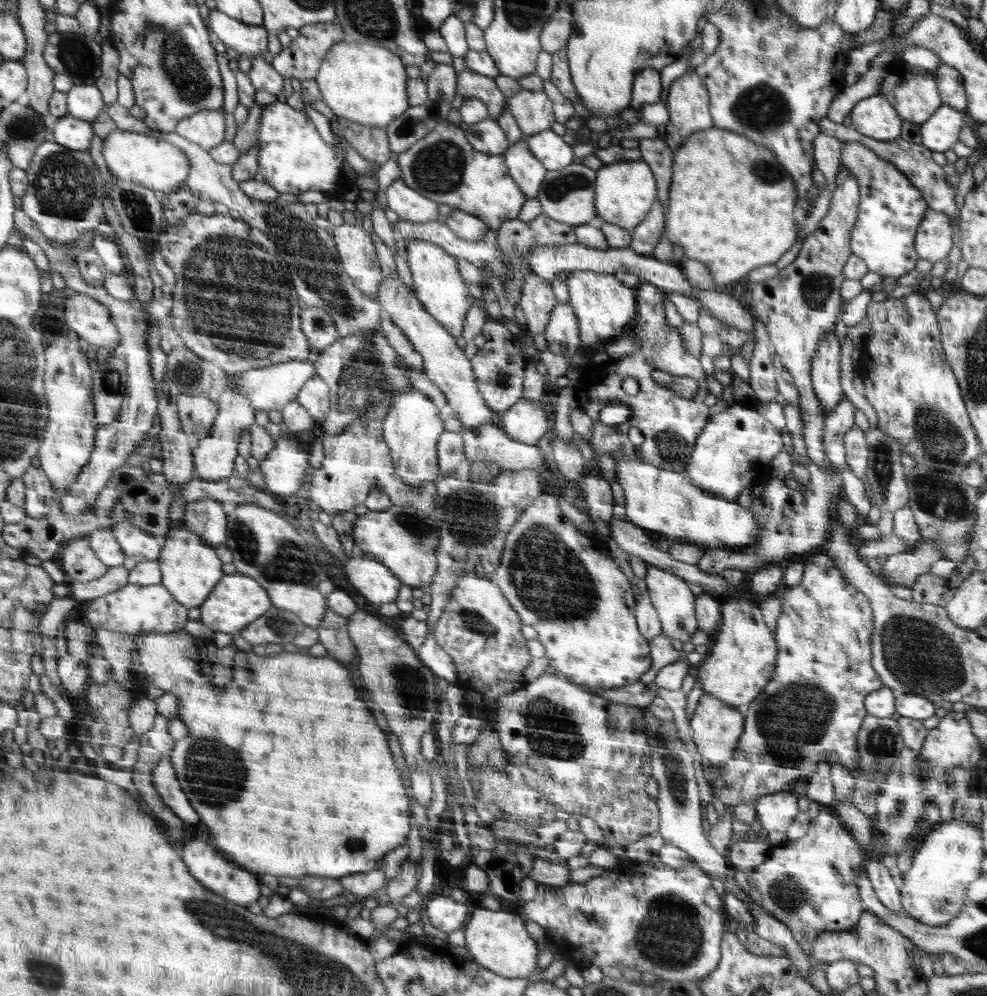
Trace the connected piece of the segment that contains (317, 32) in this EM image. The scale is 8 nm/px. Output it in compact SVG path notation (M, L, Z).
M338 22L307 24L298 28L300 34L274 58L269 58L272 68L283 77L310 80L316 78L326 53L334 44L346 40Z

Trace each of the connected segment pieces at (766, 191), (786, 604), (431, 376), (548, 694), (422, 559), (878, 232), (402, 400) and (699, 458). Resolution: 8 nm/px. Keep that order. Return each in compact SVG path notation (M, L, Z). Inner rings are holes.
M707 128L695 132L675 152L669 205L665 213L665 235L673 246L680 244L688 258L704 262L718 286L736 282L758 266L774 264L784 252L788 252L796 242L794 210L797 210L796 187L791 174L772 152L748 140L747 136L721 128Z
M820 550L806 562L800 584L785 589L782 610L775 628L775 641L779 645L775 676L764 687L762 695L748 704L747 728L740 739L740 749L728 763L728 768L716 768L707 758L702 758L704 778L708 786L716 787L720 802L730 805L754 804L761 796L786 791L800 780L810 780L817 771L818 762L830 762L831 753L849 769L856 780L857 734L863 718L866 695L883 687L872 668L871 636L874 615L870 601L855 586L852 586L836 568L834 560ZM719 779L723 784L718 785Z
M398 276L385 278L383 286L380 287L379 300L388 316L400 327L416 352L421 354L426 378L444 393L448 406L454 411L453 414L458 417L463 428L479 428L494 422L496 415L479 392L471 360L464 355L464 350L456 345L455 336L424 308L415 293L410 292Z
M540 675L536 680L527 684L520 690L512 691L503 696L498 702L495 712L500 712L500 732L504 732L504 748L512 752L512 766L516 766L524 778L524 782L530 788L536 789L540 794L552 801L554 809L561 809L569 814L587 816L593 818L601 828L606 842L613 846L626 847L642 836L659 830L660 816L658 802L655 798L648 796L644 786L652 778L652 748L648 745L646 735L646 717L643 716L643 709L625 704L614 703L604 697L599 697L574 684L566 676Z
M393 505L386 511L357 516L353 526L355 551L387 565L405 585L412 588L431 585L439 568L435 550L440 542L439 528L432 518L412 507Z
M844 141L840 162L840 170L845 166L856 177L860 191L861 201L851 230L851 251L882 279L907 275L915 269L919 258L915 251L914 237L929 208L920 189L910 183L902 172L898 172L890 161L880 158L861 142Z
M408 388L395 396L395 403L382 423L383 438L390 446L395 471L406 484L422 487L440 477L438 445L440 436L446 431L439 411L430 398L415 388Z
M732 402L727 409L713 416L695 444L691 462L684 472L691 483L716 496L736 501L751 482L766 483L772 474L774 456L782 450L782 438L776 426L758 414L752 403Z

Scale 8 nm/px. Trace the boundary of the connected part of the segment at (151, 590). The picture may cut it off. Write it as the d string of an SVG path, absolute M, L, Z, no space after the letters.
M126 584L116 592L109 592L86 603L84 622L95 630L115 630L124 634L144 632L173 633L183 629L188 618L188 609L172 596L162 584L140 586Z

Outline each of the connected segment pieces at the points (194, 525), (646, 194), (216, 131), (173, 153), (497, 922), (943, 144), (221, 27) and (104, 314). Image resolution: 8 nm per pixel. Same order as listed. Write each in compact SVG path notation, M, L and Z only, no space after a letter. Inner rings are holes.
M203 498L187 504L186 526L212 548L226 540L226 514L222 502Z
M644 159L604 164L597 171L594 188L596 222L606 221L628 229L631 233L650 214L658 198L658 182L655 181L651 167Z
M208 111L197 112L183 119L175 128L181 137L199 144L208 152L224 141L224 130L226 130L224 112Z
M115 129L103 139L103 142L102 156L115 180L126 180L150 190L172 192L187 182L190 175L191 161L187 153L176 145L158 140L147 133Z
M476 904L472 908L472 918L469 918L465 931L465 947L472 959L483 965L490 972L500 976L525 979L536 971L536 960L539 960L536 941L532 940L524 928L524 920L512 912L487 910Z
M940 105L934 114L921 124L921 144L934 152L946 152L958 141L958 134L964 124L969 123L966 115L948 105Z
M218 9L210 10L208 18L212 34L226 48L250 56L267 56L268 32L262 25L250 26Z
M75 293L65 300L65 320L70 330L97 348L120 349L122 336L110 317L105 305L94 297Z

